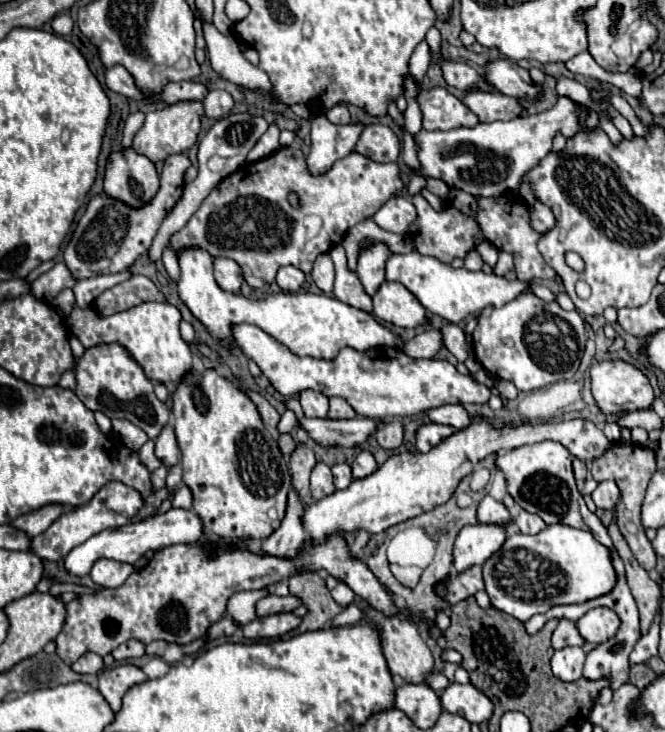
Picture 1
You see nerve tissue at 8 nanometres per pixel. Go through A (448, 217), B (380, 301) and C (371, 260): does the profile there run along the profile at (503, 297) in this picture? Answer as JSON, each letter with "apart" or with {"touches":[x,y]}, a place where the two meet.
{"A":{"touches":[432,256]},"B":{"touches":[412,294]},"C":{"touches":[385,266]}}

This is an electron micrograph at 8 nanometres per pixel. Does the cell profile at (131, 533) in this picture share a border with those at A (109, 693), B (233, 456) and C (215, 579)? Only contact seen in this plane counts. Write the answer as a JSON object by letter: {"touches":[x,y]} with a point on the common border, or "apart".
{"A":"apart","B":{"touches":[199,518]},"C":{"touches":[178,544]}}

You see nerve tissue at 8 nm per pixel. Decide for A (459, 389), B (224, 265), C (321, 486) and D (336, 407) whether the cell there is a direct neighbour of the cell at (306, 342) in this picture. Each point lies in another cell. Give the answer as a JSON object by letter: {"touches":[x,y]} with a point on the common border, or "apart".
{"A":{"touches":[306,356]},"B":{"touches":[218,283]},"C":"apart","D":"apart"}

